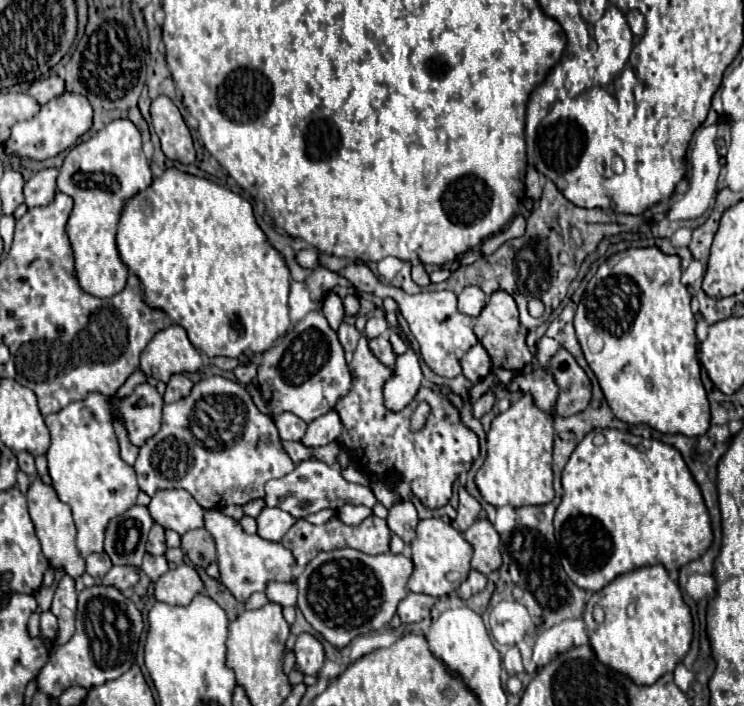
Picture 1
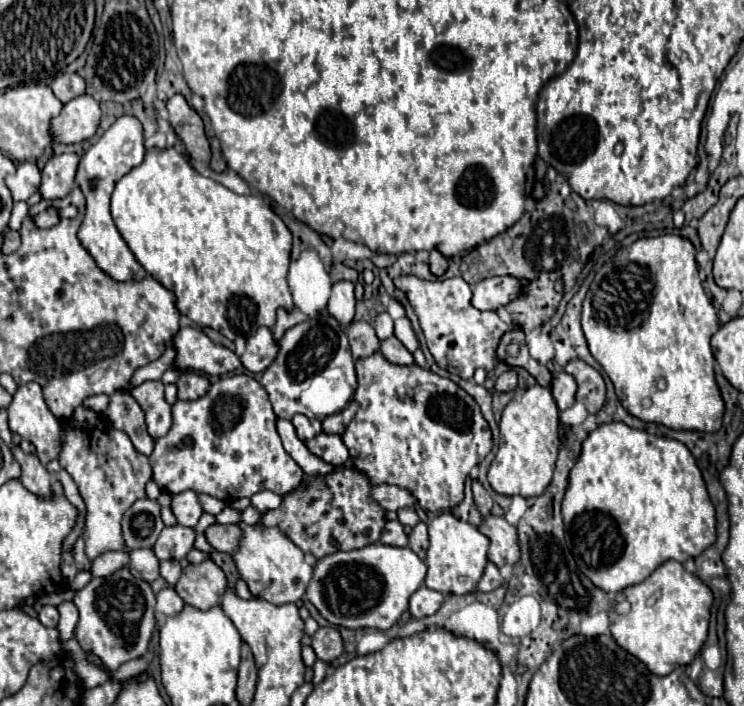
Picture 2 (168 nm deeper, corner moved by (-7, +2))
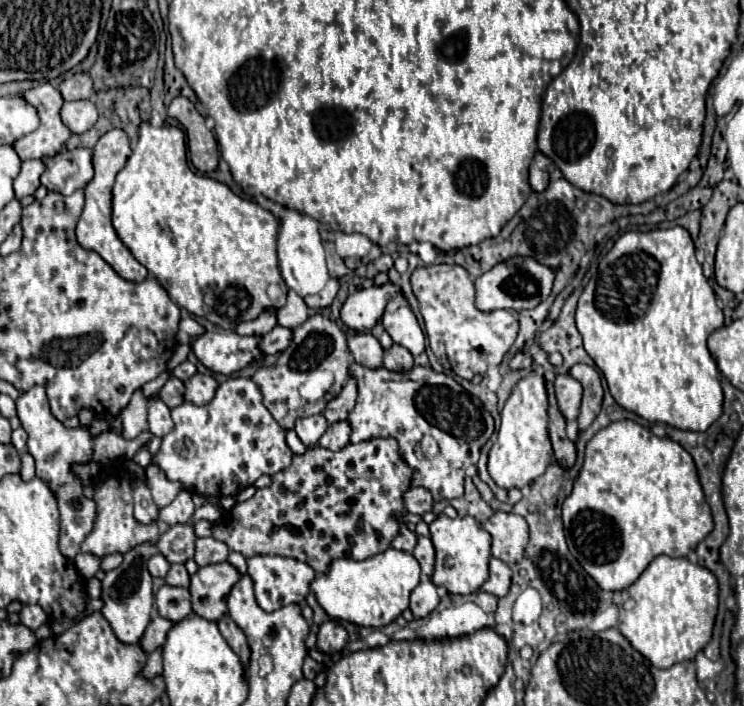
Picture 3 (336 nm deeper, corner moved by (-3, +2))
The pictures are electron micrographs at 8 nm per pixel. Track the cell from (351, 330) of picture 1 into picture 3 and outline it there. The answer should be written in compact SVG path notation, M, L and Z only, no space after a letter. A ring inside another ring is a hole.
M355 333L349 337L349 351L355 355L355 363L363 367L383 367L383 347L371 333Z

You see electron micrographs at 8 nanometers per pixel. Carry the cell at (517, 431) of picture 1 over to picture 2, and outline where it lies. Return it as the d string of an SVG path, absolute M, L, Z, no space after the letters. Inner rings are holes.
M533 385L521 397L513 399L501 415L501 441L495 459L491 461L487 479L491 487L507 497L521 495L525 499L543 495L555 471L559 451L559 409L547 387Z

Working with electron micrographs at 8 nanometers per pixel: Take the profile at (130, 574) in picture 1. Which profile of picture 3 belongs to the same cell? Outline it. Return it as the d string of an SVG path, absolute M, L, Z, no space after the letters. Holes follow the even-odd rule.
M155 555L149 559L149 573L153 577L165 577L169 567L171 567L171 563L167 563L167 559L163 559L163 555Z

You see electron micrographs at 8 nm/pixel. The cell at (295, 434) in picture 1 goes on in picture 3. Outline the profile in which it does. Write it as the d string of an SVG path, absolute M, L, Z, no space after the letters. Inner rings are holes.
M323 413L319 415L311 415L311 417L303 417L295 423L295 431L299 435L299 439L307 445L307 447L313 447L317 445L319 437L325 433L325 429L329 427L327 419L323 419Z

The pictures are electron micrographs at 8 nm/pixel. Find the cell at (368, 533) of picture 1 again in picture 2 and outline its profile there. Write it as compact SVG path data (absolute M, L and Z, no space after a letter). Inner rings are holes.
M387 521L383 531L381 531L379 543L393 545L393 547L407 547L409 539L407 539L407 535L403 531L403 525L399 521Z

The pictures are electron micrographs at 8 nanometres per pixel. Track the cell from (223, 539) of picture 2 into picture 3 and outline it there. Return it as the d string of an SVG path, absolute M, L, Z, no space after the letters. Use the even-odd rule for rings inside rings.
M367 439L363 443L347 443L339 451L331 451L315 445L303 455L293 455L291 467L271 477L271 485L257 489L249 501L237 503L227 511L219 525L213 529L213 537L227 543L231 551L243 557L251 555L283 555L311 565L317 573L327 571L335 559L369 559L391 547L391 541L399 533L401 517L407 515L403 507L403 491L411 487L411 467L403 463L399 445L395 439Z

